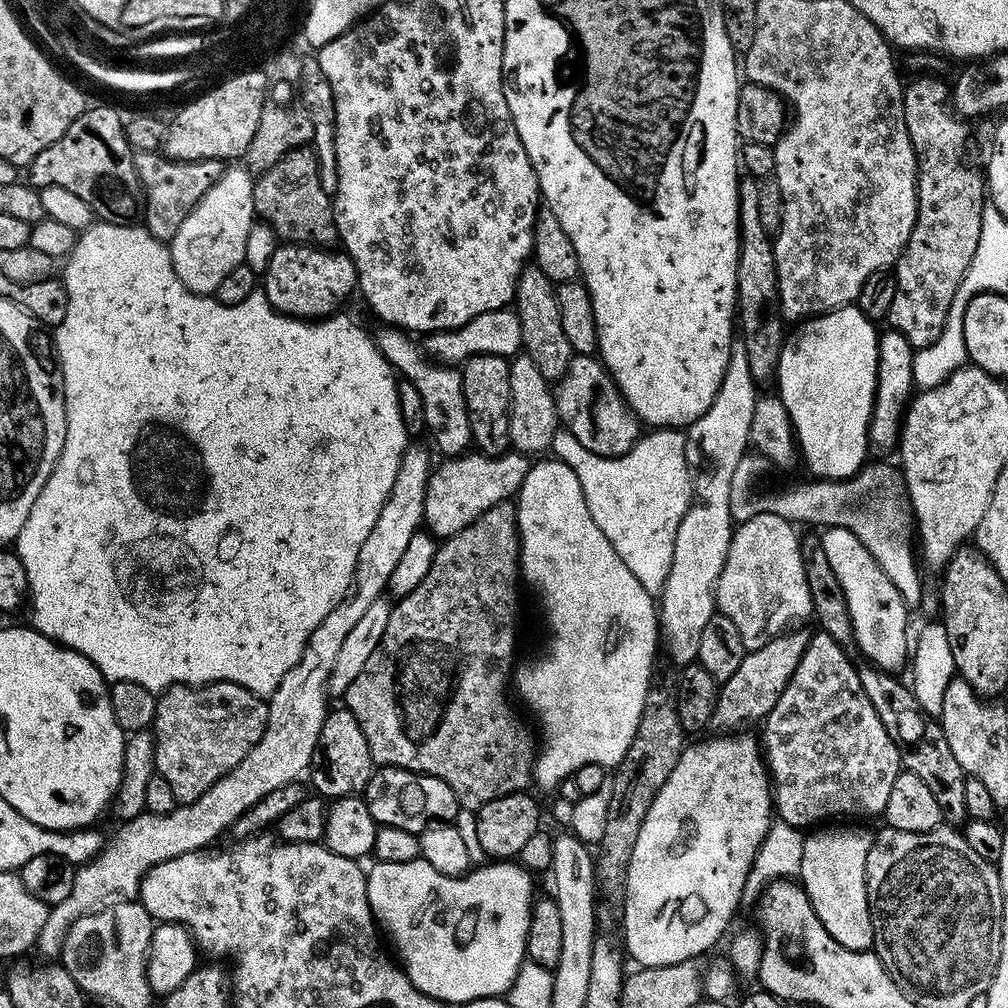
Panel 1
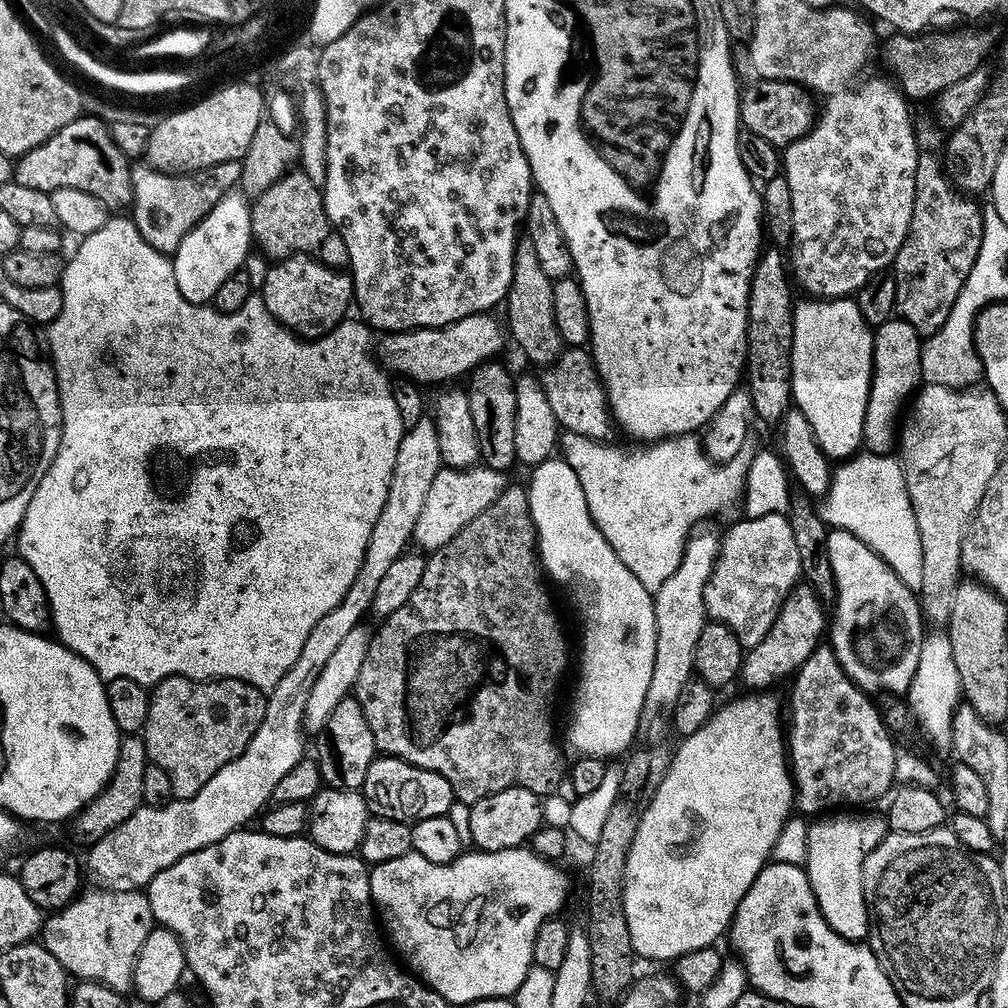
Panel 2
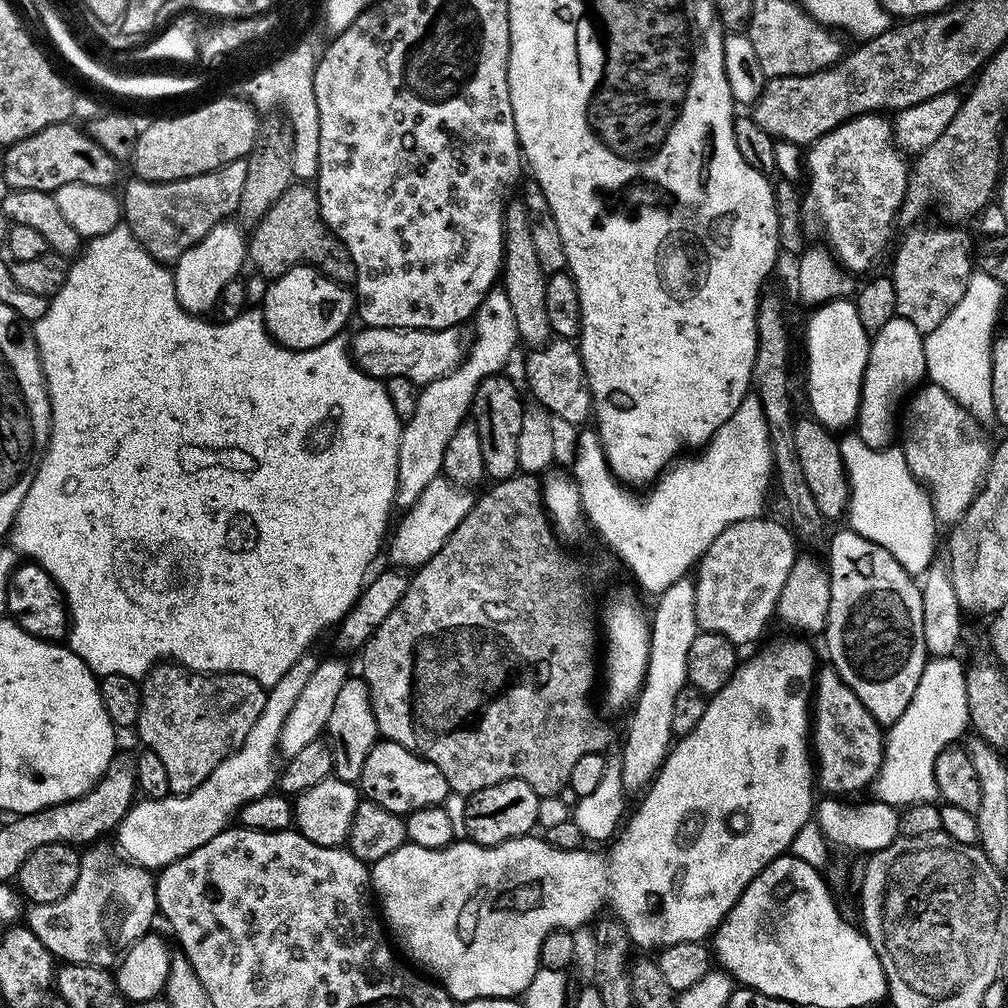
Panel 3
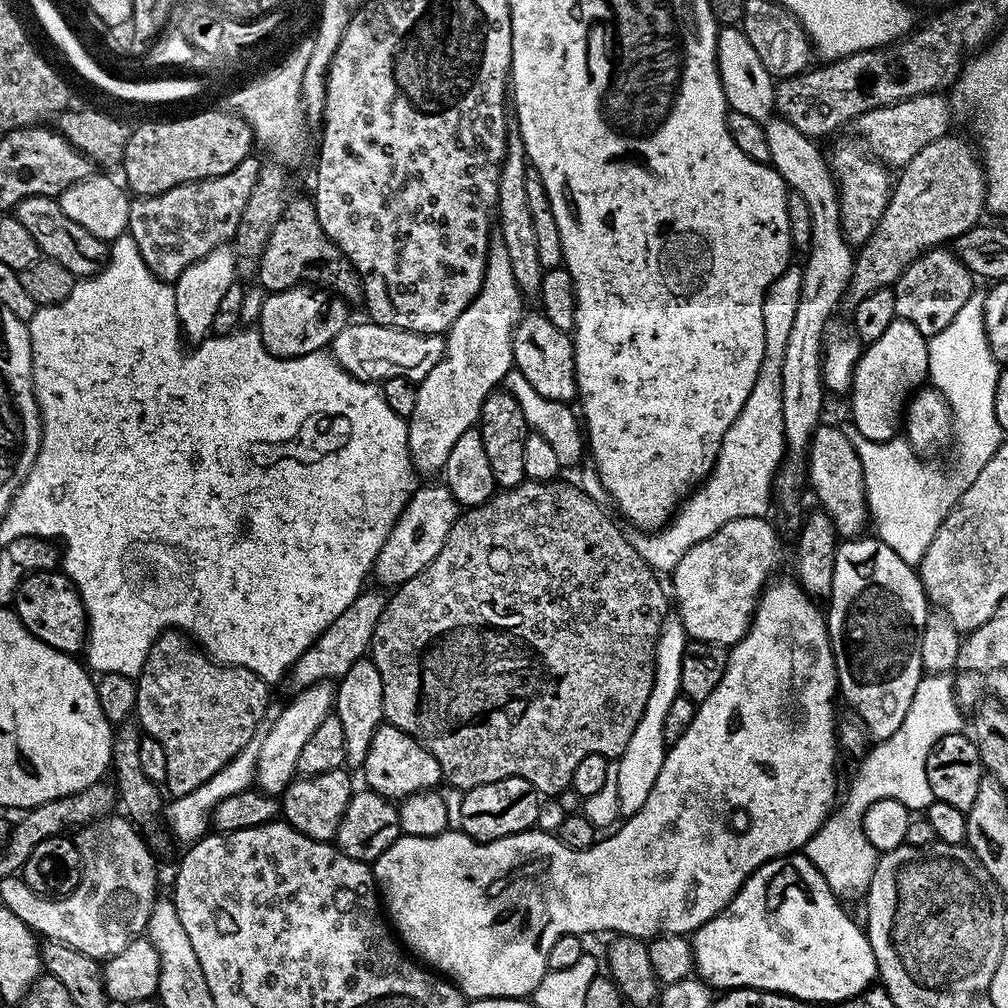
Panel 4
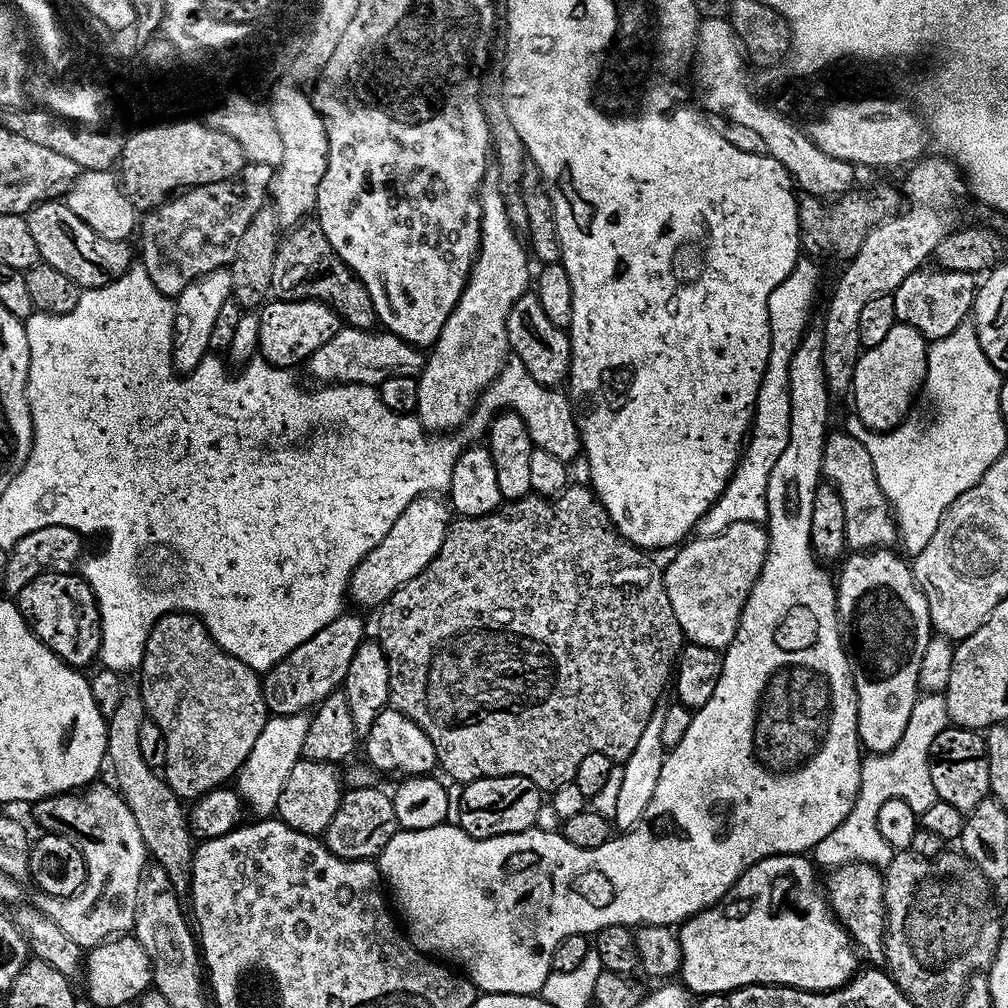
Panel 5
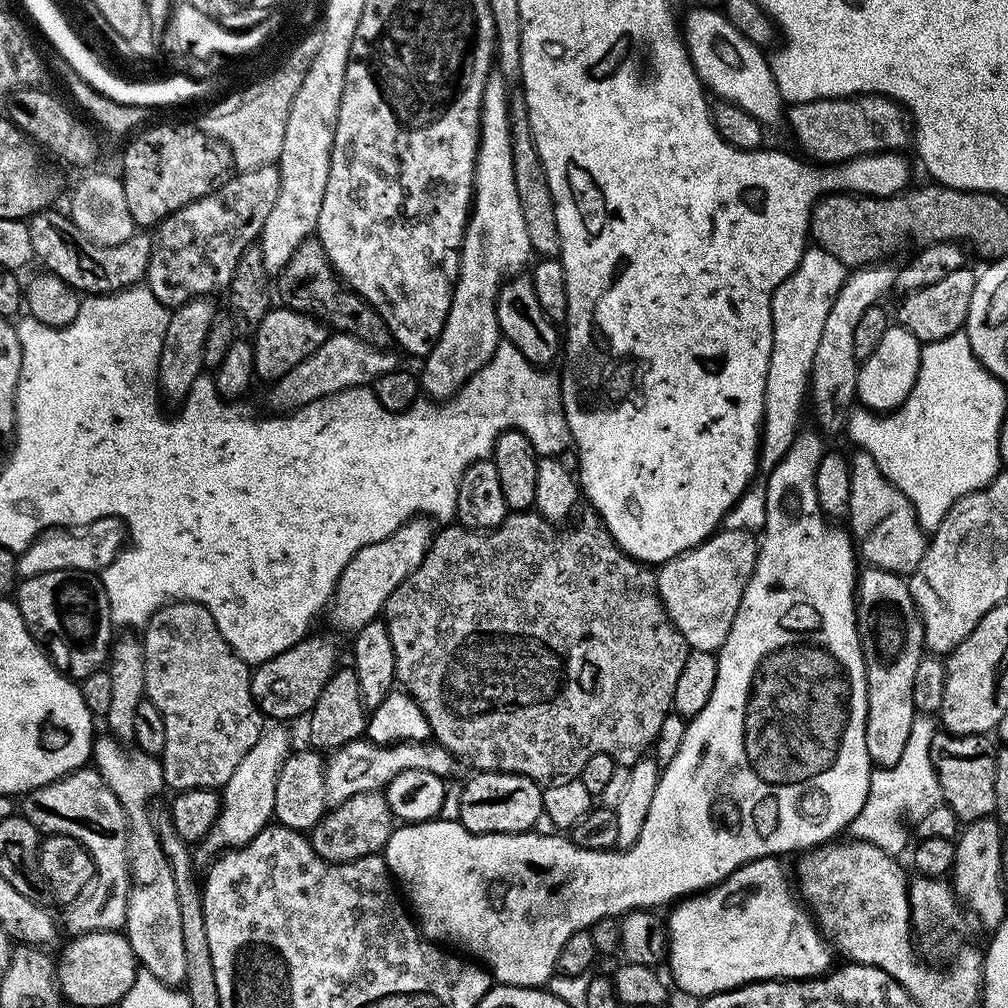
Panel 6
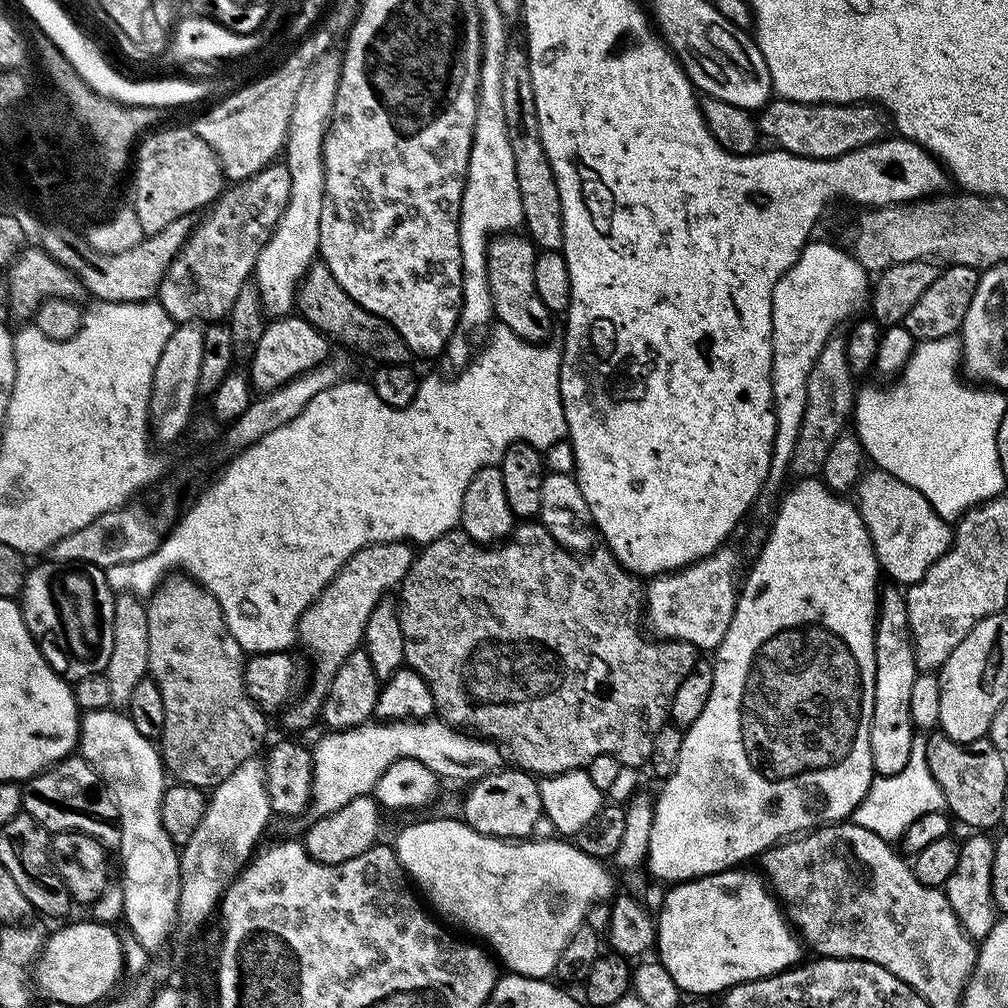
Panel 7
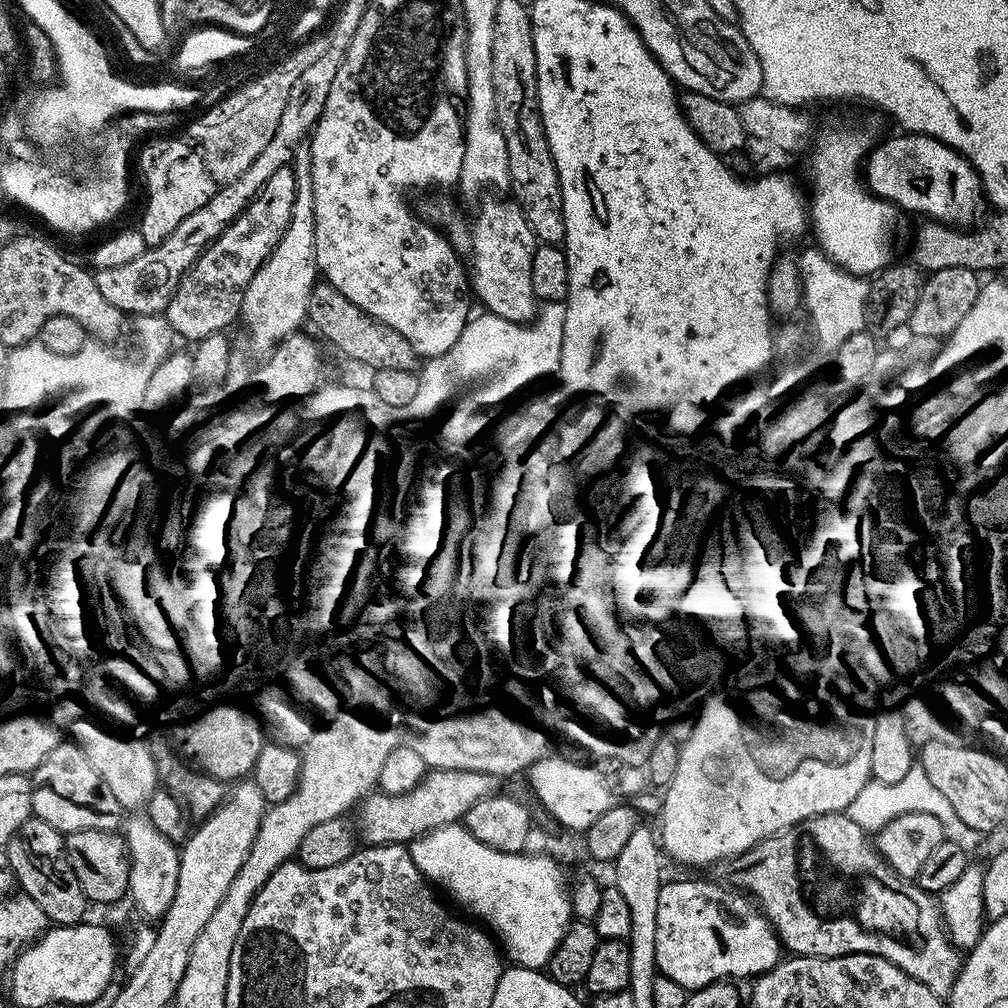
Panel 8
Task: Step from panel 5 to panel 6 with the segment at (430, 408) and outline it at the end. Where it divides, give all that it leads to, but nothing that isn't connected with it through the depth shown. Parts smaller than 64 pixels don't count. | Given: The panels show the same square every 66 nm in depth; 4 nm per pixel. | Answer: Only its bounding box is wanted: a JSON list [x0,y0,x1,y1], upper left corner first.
[418,70,534,402]

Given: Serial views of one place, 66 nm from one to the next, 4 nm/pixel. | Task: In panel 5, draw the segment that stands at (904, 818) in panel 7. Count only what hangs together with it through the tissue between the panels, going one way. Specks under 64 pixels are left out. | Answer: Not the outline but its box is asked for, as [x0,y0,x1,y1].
[814,694,949,870]

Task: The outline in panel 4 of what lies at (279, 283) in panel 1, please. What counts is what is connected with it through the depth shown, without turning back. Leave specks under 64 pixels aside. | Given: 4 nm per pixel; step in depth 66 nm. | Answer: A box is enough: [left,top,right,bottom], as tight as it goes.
[258,284,350,358]

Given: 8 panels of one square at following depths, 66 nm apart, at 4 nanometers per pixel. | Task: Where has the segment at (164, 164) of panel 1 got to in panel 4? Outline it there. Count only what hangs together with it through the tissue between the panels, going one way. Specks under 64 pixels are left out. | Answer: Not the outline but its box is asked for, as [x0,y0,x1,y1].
[127,154,262,282]

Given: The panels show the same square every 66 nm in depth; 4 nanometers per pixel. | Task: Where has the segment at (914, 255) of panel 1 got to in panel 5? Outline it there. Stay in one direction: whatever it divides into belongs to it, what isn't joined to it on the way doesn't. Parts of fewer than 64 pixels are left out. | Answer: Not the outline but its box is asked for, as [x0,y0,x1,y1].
[892,270,978,342]

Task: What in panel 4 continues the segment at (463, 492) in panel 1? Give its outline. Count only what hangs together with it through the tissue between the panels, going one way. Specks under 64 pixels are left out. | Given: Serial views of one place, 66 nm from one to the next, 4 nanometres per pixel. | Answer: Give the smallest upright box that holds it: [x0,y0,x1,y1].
[374,483,461,590]

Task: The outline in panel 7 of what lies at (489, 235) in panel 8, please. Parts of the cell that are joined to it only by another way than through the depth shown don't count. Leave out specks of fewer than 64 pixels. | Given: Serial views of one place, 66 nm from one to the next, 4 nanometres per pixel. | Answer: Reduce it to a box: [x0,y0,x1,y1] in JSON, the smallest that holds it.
[488,234,553,344]

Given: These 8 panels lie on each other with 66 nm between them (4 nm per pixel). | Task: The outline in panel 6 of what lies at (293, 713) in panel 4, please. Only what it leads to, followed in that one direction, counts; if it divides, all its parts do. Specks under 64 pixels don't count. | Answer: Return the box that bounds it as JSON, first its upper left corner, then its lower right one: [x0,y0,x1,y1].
[198,727,290,858]

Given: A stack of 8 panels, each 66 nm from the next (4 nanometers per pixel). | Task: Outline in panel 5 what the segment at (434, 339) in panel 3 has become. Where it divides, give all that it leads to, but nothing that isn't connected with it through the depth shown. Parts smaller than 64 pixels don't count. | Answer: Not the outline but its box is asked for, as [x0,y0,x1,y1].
[306,327,425,386]

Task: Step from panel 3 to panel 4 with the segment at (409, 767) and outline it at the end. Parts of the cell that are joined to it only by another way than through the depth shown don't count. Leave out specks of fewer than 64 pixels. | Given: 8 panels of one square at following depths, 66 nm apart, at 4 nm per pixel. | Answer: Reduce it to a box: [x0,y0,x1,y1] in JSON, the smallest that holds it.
[362,722,442,802]

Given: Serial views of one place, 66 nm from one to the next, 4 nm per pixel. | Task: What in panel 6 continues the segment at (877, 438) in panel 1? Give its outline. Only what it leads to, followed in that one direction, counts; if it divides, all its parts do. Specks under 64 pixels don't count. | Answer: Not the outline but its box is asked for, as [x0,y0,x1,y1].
[856,324,921,413]

